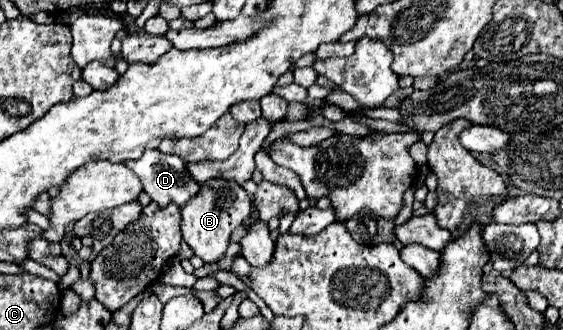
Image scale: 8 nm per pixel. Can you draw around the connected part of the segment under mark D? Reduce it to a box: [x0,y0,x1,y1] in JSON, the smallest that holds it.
[126,150,202,208]

